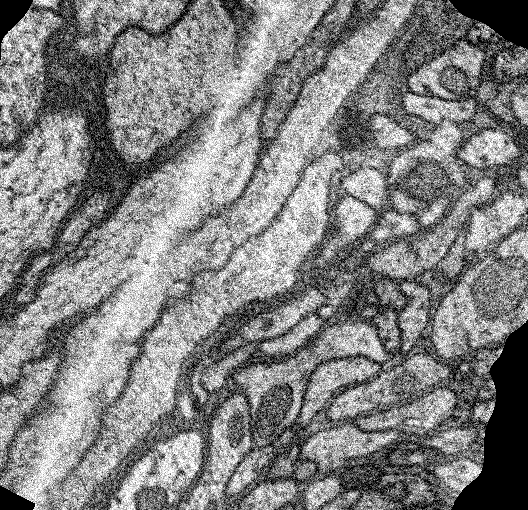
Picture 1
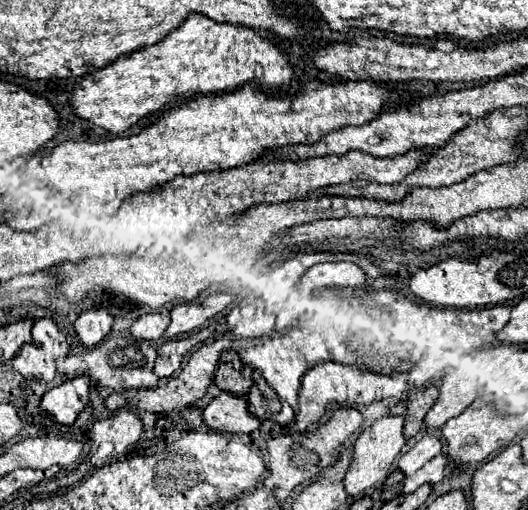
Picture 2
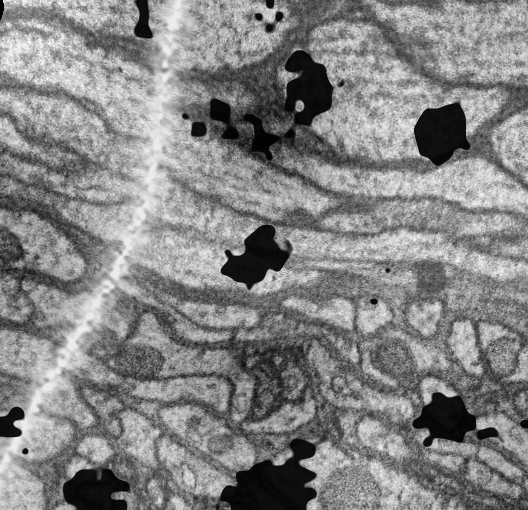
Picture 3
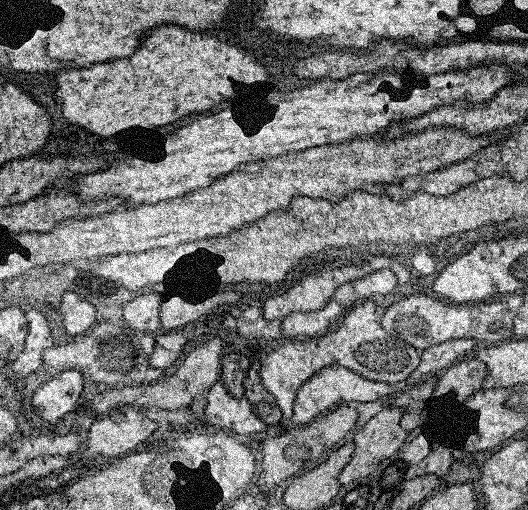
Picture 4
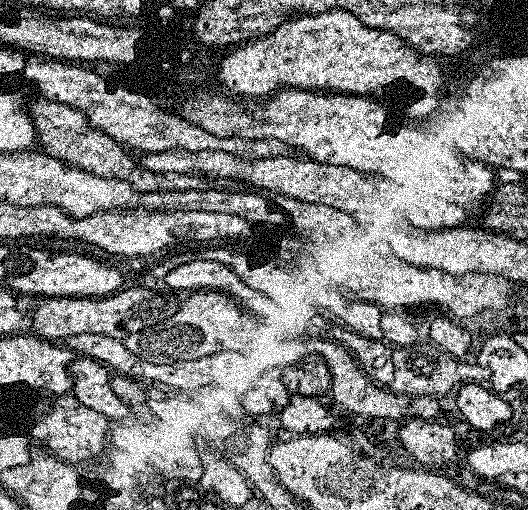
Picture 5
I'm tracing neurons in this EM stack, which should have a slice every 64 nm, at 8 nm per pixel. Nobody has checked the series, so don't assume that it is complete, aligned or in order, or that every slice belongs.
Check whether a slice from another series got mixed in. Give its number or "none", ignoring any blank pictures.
none

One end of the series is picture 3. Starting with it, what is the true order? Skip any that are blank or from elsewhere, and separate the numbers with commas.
3, 1, 4, 2, 5

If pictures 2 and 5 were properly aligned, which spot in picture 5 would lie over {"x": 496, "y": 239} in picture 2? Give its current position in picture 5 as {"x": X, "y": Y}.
{"x": 35, "y": 230}

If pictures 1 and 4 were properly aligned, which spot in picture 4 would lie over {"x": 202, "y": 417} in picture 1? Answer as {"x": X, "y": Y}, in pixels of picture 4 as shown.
{"x": 426, "y": 283}

